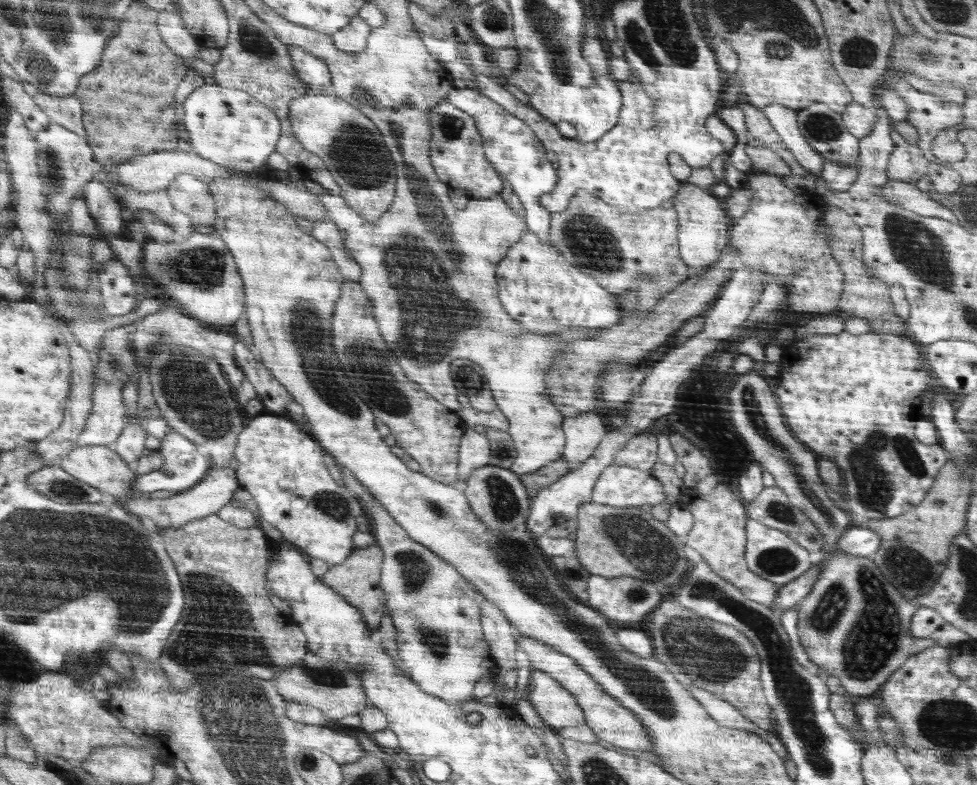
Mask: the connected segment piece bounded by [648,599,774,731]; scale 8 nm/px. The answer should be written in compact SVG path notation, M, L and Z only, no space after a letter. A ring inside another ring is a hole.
M670 599L658 611L654 611L648 622L654 657L661 660L686 689L691 686L706 689L735 705L762 729L774 731L770 722L771 705L766 700L761 683L761 659L757 655L756 645L745 633L733 625L716 622L674 604Z

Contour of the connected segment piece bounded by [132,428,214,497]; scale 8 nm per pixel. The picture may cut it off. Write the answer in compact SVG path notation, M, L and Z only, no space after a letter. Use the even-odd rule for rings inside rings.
M171 428L162 439L161 448L155 452L162 453L166 465L160 471L150 474L137 474L136 480L132 482L132 492L135 497L148 496L152 492L160 492L160 490L171 490L175 493L189 491L191 487L200 484L210 474L214 466L213 458L209 457L208 452L198 446L189 437L184 436L174 428Z

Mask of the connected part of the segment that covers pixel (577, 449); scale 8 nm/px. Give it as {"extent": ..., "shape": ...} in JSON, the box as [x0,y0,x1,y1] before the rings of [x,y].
{"extent":[563,412,607,471],"shape":[[[581,412],[581,415],[564,418],[566,439],[563,458],[568,462],[570,471],[593,458],[607,431],[601,413]]]}

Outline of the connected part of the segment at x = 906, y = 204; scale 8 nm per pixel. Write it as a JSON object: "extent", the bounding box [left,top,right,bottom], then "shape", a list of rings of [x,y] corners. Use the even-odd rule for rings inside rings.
{"extent":[879,180,956,223],"shape":[[[891,180],[879,188],[881,195],[897,207],[918,213],[920,216],[936,217],[956,223],[953,209],[940,204],[933,197],[929,197],[916,184],[906,181]]]}

